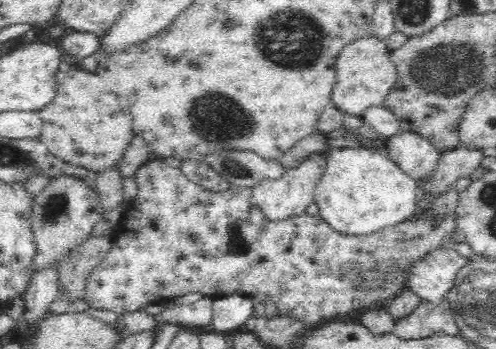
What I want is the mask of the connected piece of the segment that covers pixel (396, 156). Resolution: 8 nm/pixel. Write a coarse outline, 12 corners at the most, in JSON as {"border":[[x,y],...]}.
{"border":[[401,131],[386,139],[393,162],[417,182],[432,175],[441,151]]}

